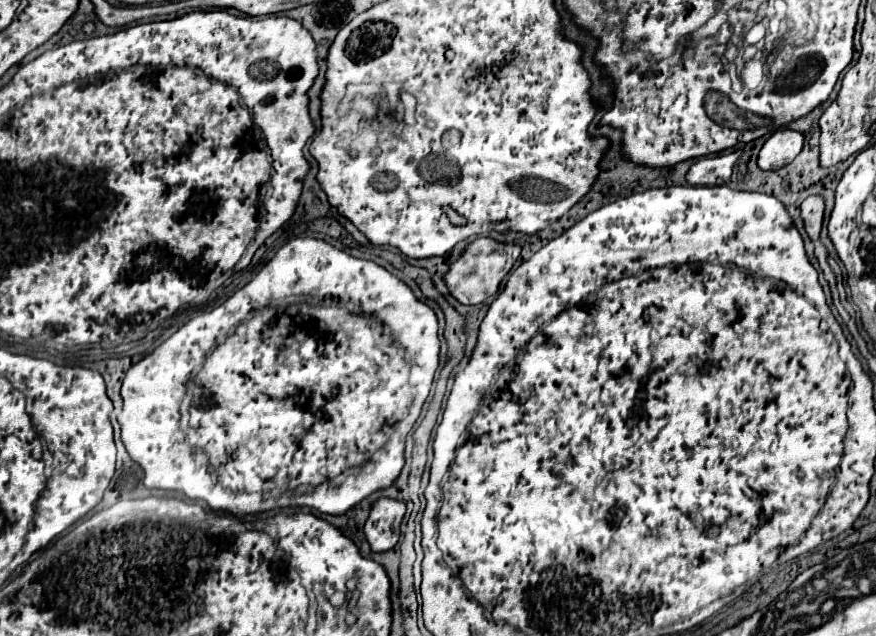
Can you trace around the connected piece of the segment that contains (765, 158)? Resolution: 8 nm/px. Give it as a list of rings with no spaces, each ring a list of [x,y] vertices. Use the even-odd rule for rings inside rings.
[[[777,129],[761,147],[757,165],[761,169],[779,169],[791,163],[803,149],[805,135],[793,129]]]

